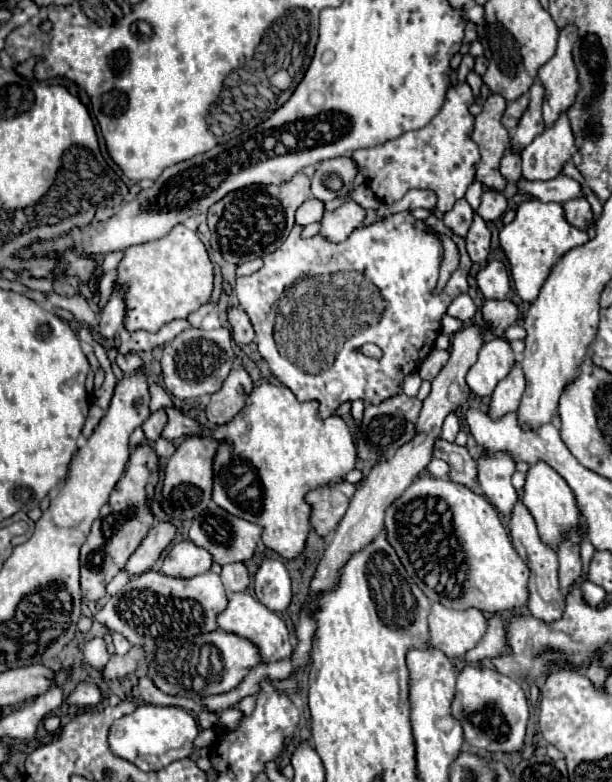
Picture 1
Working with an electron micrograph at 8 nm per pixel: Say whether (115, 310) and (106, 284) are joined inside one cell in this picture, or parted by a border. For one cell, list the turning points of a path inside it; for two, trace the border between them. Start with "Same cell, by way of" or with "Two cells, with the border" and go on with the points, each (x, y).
Two cells, with the border (101, 312), (107, 305), (107, 302), (109, 302), (113, 286), (116, 283)

